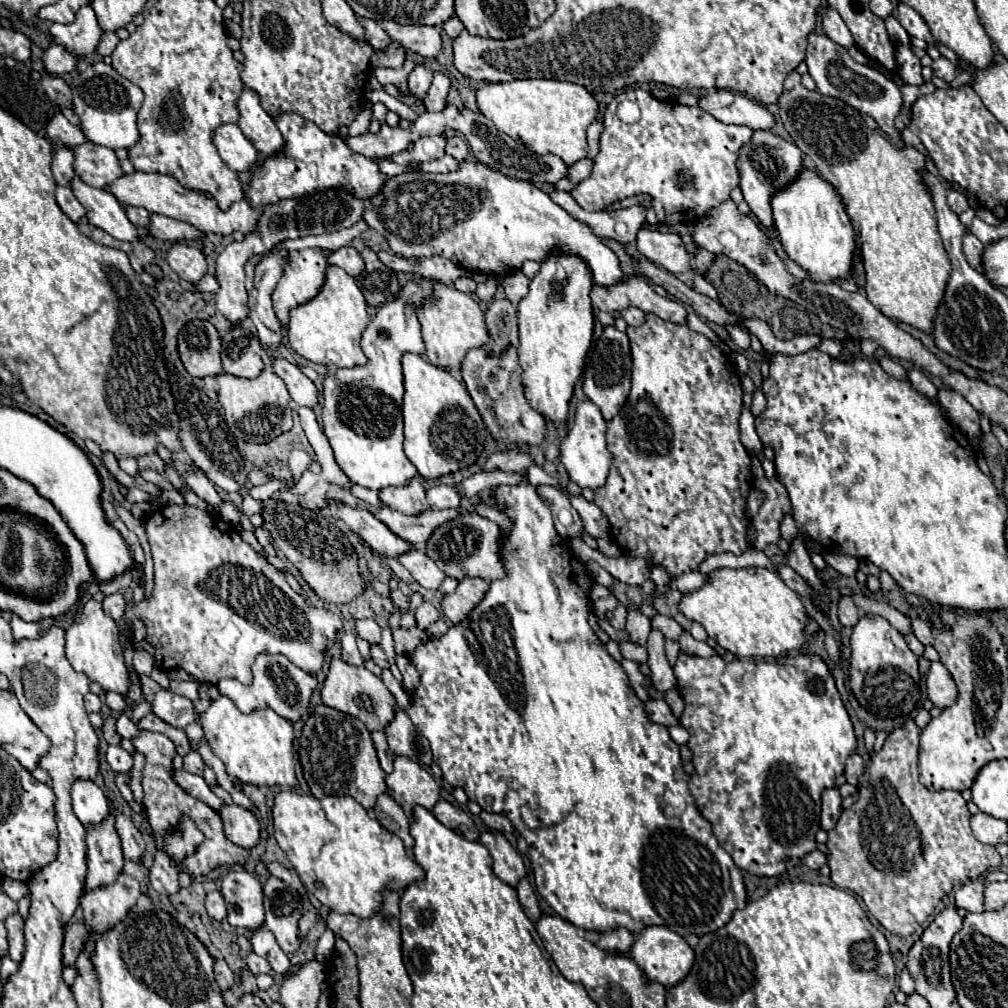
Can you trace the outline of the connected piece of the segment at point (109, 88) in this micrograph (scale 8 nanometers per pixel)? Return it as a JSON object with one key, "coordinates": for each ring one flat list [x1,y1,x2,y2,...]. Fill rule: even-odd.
{"coordinates":[[97,60,91,66,87,66,87,70,75,74,69,88,73,112,79,116,81,130,93,144,115,150,129,148,139,140,135,120,143,102,143,92,127,78,119,76,119,72,113,66,105,64,103,60]]}

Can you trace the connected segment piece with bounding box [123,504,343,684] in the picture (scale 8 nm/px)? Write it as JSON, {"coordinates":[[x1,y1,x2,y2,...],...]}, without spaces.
{"coordinates":[[189,504,163,506,151,512,143,524,155,562,155,588,151,596,143,596,141,602,129,600,125,606,125,638,131,642,133,650,149,652,159,670,181,668,205,684,217,684,223,678,237,678,249,684,253,678,251,666,263,652,283,654,309,674,321,670,325,648,343,628,341,618,329,610,313,608,293,592,283,572,259,556,253,546,239,536,235,526]]}

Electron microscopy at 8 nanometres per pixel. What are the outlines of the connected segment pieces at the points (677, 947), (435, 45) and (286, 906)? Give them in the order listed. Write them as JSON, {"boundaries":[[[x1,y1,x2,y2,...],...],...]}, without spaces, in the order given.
{"boundaries":[[[647,926,645,930,641,930,637,934,635,944,631,948,631,958,649,976,649,980,659,982,663,986,673,986,687,976,687,972,693,964,693,948,667,926]],[[393,20,379,22,379,26,397,42,401,42,409,52,423,58,435,58,441,52,441,32,435,26,401,26]],[[267,874,263,878,263,904,265,904,265,926,275,934,283,952,291,954,299,948,297,922,303,914,301,894,285,884,281,878]]]}

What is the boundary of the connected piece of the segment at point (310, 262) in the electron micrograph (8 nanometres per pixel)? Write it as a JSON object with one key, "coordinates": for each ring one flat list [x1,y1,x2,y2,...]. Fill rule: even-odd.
{"coordinates":[[321,248,297,250,289,254,289,268,273,290,273,310,283,326,289,322,291,308,311,300,319,292,325,280,325,268,327,256]]}

